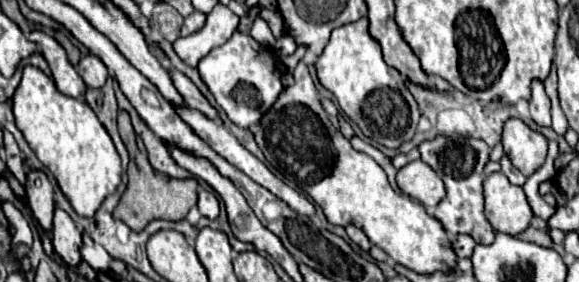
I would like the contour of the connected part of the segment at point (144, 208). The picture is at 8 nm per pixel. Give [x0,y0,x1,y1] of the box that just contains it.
[114,111,196,231]

